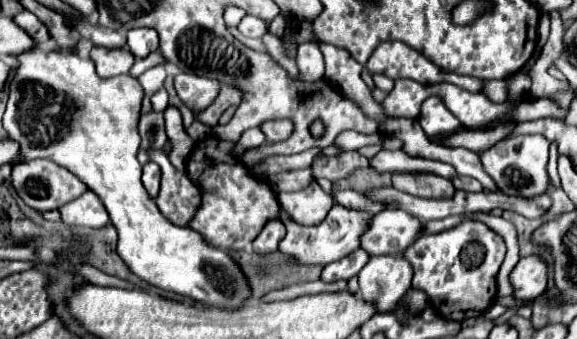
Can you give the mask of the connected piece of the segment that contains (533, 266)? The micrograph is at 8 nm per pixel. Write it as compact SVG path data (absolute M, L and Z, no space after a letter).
M523 257L509 275L513 297L519 301L537 299L547 287L547 265L539 257Z

